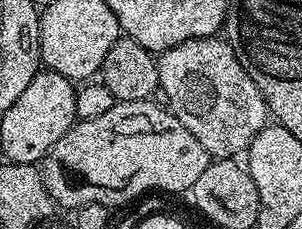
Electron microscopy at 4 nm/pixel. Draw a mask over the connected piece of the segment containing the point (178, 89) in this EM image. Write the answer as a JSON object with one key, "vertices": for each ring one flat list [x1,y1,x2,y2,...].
{"vertices":[[216,35,210,38,192,38,182,45,161,52,156,60,159,69,159,90,168,99,166,103,170,112,198,138,211,158,235,158,239,156,238,153,243,154,253,137,267,126,270,112,265,105,265,99,253,78,242,69,237,54,227,40]]}

